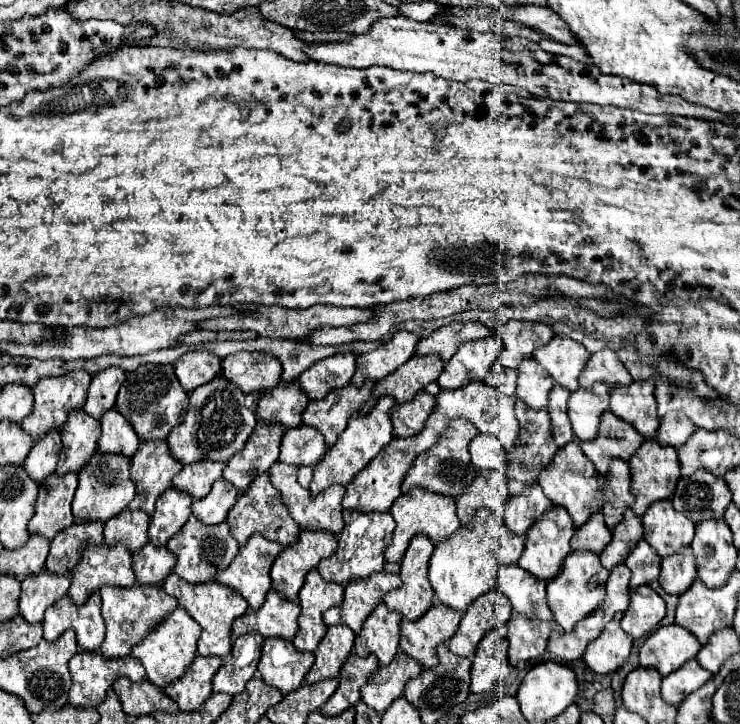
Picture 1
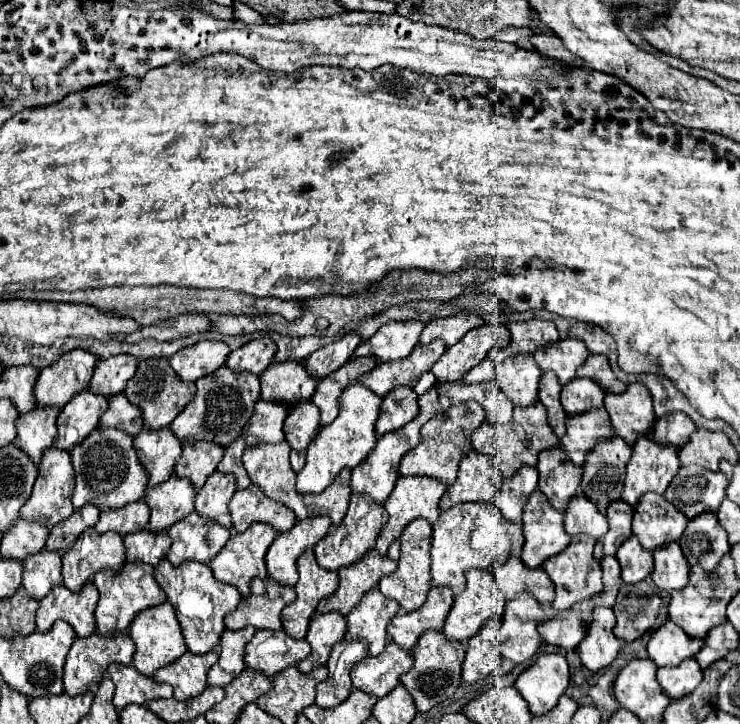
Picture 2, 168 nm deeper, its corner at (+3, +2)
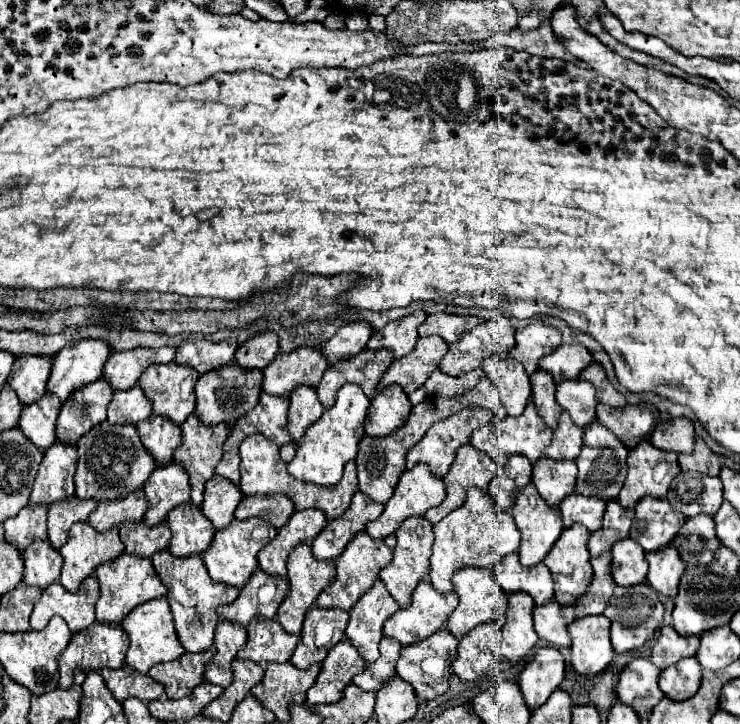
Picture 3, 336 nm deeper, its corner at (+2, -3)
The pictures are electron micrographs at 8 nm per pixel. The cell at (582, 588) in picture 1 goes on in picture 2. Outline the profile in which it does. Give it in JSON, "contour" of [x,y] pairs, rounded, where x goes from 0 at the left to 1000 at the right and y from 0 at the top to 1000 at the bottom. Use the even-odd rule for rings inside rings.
{"contour":[[[788,739],[788,742],[772,744],[769,756],[764,761],[758,761],[758,767],[747,767],[747,772],[739,772],[734,778],[734,786],[739,789],[742,800],[750,805],[747,841],[753,847],[772,844],[780,830],[785,830],[785,827],[801,827],[807,819],[815,816],[812,778],[801,769],[801,756],[804,756],[804,744],[796,744],[793,739]]]}

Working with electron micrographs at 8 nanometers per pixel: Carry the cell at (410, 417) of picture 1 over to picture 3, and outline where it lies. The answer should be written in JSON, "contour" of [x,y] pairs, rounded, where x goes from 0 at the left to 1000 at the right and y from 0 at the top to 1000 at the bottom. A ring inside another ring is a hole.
{"contour":[[[522,533],[503,555],[495,575],[495,599],[497,602],[524,602],[538,588],[546,586],[549,575],[554,572],[554,552],[543,536]]]}

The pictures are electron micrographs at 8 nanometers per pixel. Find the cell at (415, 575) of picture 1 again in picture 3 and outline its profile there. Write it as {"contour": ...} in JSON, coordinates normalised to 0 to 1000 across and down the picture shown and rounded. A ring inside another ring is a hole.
{"contour":[[[554,713],[543,721],[543,727],[535,732],[535,757],[532,757],[532,771],[524,782],[514,787],[514,801],[524,812],[527,823],[541,834],[541,840],[554,837],[557,818],[559,812],[578,796],[578,773],[584,768],[584,724],[573,713]]]}

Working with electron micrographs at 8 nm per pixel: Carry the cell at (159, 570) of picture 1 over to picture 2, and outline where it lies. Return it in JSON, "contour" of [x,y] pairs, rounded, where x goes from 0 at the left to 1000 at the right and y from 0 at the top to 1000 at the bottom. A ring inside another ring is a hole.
{"contour":[[[188,733],[188,736],[174,736],[166,742],[169,753],[169,767],[172,778],[191,775],[199,780],[212,783],[218,772],[226,769],[228,764],[228,739],[223,733],[218,736],[204,736],[204,733]]]}

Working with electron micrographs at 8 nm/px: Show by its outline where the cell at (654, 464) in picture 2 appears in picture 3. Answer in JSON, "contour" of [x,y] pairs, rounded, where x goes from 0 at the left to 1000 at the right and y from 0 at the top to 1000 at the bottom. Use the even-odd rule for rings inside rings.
{"contour":[[[868,608],[849,627],[849,657],[835,682],[835,693],[843,702],[857,702],[870,685],[900,685],[905,663],[919,652],[914,635],[916,630],[911,624],[895,624],[876,608]]]}

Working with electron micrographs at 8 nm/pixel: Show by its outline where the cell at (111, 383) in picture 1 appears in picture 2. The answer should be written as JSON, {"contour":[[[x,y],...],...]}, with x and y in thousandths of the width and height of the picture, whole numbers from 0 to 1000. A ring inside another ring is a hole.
{"contour":[[[155,490],[153,496],[131,499],[128,515],[120,526],[120,540],[139,548],[153,548],[169,537],[169,529],[180,521],[185,496],[174,490]]]}

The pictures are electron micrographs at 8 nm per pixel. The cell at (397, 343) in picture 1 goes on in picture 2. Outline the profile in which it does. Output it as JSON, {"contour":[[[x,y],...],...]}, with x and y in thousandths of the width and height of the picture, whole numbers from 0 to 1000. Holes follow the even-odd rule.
{"contour":[[[528,443],[518,449],[499,471],[488,474],[480,482],[480,493],[504,490],[509,501],[547,496],[564,477],[572,457],[569,443]]]}

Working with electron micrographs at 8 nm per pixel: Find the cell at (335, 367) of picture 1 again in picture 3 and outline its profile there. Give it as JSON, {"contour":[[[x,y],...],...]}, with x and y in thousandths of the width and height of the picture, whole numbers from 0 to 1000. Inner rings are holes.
{"contour":[[[495,442],[465,448],[435,478],[435,486],[438,486],[438,492],[443,494],[443,500],[449,506],[449,503],[454,503],[454,500],[459,500],[465,494],[476,494],[478,489],[484,489],[486,483],[492,483],[500,461],[503,461],[503,450]]]}

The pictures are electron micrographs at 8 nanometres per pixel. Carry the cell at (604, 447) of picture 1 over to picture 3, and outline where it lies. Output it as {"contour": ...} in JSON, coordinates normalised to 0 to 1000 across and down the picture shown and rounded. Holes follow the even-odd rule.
{"contour":[[[765,569],[757,572],[754,588],[746,594],[746,613],[735,622],[735,630],[749,635],[778,635],[786,619],[786,591],[781,591]],[[765,627],[765,630],[754,630]]]}

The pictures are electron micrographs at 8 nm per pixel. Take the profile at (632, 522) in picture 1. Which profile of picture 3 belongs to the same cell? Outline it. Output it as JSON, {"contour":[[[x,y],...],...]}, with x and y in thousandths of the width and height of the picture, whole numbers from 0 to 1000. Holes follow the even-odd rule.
{"contour":[[[832,691],[822,693],[814,729],[808,735],[803,735],[795,746],[797,765],[811,768],[814,762],[824,762],[830,749],[849,743],[854,718],[857,718],[857,704],[841,702]]]}

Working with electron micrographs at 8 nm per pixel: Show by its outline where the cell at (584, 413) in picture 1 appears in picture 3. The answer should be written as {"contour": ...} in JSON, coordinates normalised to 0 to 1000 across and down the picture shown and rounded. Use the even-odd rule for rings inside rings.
{"contour":[[[762,525],[751,533],[751,555],[770,572],[778,588],[792,588],[805,575],[803,533],[789,525]]]}

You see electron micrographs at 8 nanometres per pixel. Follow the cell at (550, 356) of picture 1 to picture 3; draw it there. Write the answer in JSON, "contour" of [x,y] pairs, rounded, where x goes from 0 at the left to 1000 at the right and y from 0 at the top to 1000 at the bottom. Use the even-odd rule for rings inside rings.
{"contour":[[[757,475],[746,489],[730,497],[730,508],[749,519],[749,528],[781,522],[786,508],[800,500],[800,489],[786,475]]]}

